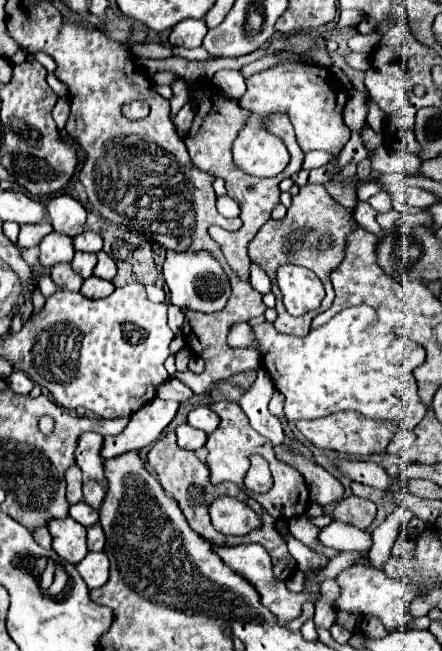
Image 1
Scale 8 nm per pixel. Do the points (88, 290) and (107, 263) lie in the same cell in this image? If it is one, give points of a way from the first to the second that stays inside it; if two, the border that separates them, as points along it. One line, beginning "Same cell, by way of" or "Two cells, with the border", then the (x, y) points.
Two cells, with the border (94, 274), (97, 277), (100, 277), (101, 279), (113, 282)

